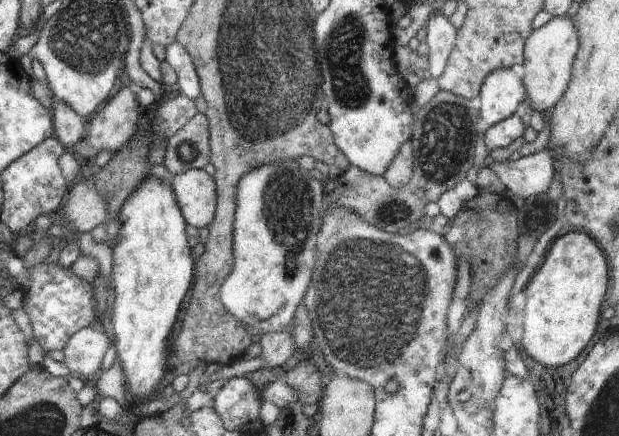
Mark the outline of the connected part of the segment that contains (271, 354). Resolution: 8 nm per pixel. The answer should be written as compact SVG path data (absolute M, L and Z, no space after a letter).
M290 328L262 334L260 345L262 346L260 357L266 361L264 367L284 365L296 349Z

